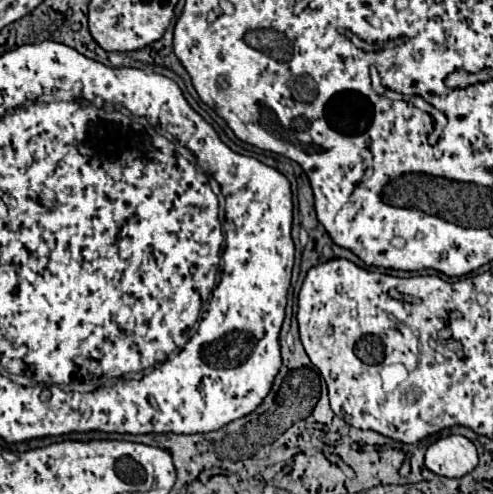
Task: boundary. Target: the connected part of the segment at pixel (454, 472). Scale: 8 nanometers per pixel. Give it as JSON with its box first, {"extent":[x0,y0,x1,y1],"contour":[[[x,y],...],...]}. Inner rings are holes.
{"extent":[425,435,477,477],"contour":[[[463,435],[441,437],[429,445],[425,467],[443,477],[463,477],[477,467],[477,449]]]}

